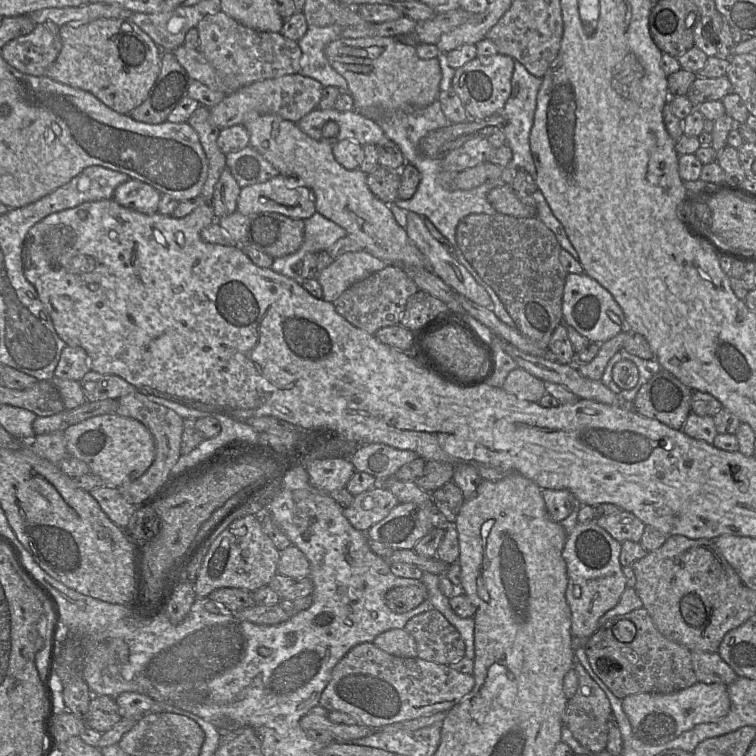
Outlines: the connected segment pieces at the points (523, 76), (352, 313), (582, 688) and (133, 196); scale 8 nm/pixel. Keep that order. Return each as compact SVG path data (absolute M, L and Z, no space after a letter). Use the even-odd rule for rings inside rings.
M514 59L514 71L511 81L511 95L506 101L503 109L500 111L506 124L503 127L503 133L506 137L506 144L512 150L512 159L508 166L504 167L501 179L505 184L511 185L514 180L516 170L524 170L535 179L536 167L530 150L530 132L533 126L534 114L537 105L537 95L542 84L542 78L532 75L517 59Z
M387 265L351 285L335 301L335 310L353 326L374 335L379 329L400 324L408 299L418 291L414 281L400 266Z
M575 662L573 668L577 674L578 686L574 696L567 701L562 718L563 726L571 731L573 737L583 747L599 753L606 749L612 709L605 693L590 678L584 667L579 662Z
M136 179L120 184L112 197L119 205L144 213L158 212L161 193L151 185Z

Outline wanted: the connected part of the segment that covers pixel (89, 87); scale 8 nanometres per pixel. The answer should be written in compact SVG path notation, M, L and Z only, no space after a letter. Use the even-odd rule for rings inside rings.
M109 18L66 24L59 27L62 49L46 72L46 77L93 94L106 106L120 114L130 114L149 95L161 68L162 50L129 19Z

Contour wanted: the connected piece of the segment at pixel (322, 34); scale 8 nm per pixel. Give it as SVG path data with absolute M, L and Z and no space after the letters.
M339 25L308 26L305 35L297 41L302 52L299 74L318 81L324 87L335 86L348 93L347 81L329 64L325 55L325 47L342 38L342 30Z

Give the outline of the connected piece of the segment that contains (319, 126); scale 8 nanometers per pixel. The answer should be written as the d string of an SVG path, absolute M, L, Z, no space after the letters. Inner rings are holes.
M316 108L296 124L309 137L331 146L344 139L353 140L361 146L377 145L386 138L376 121L355 110L340 112Z

